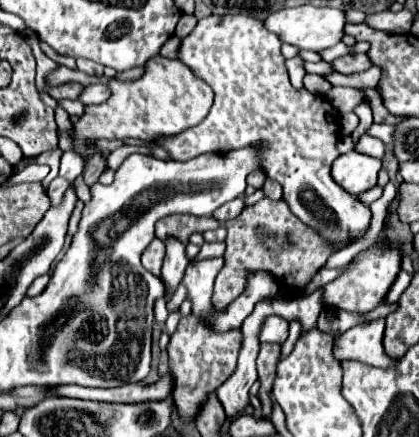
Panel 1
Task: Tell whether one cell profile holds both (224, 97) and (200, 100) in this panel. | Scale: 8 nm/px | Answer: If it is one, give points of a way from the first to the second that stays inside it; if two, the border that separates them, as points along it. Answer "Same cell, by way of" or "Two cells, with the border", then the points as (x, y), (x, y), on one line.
Two cells, with the border (192, 127), (198, 125), (208, 115), (214, 101), (214, 93), (211, 87), (194, 74)

